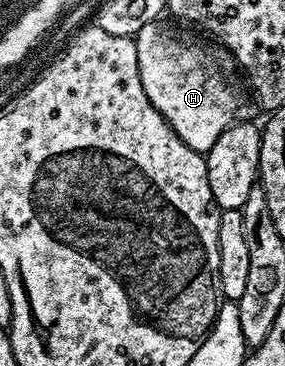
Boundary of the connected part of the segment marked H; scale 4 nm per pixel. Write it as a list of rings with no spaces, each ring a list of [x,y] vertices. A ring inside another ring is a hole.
[[[156,20],[145,24],[141,32],[134,34],[135,47],[137,48],[137,68],[141,72],[141,88],[145,88],[145,96],[157,112],[171,126],[173,132],[189,148],[206,152],[217,144],[217,136],[225,132],[233,123],[248,117],[247,102],[243,99],[244,87],[235,83],[234,74],[237,74],[235,57],[224,46],[214,41],[202,42],[191,34],[186,34],[178,25],[166,26],[163,20]]]

